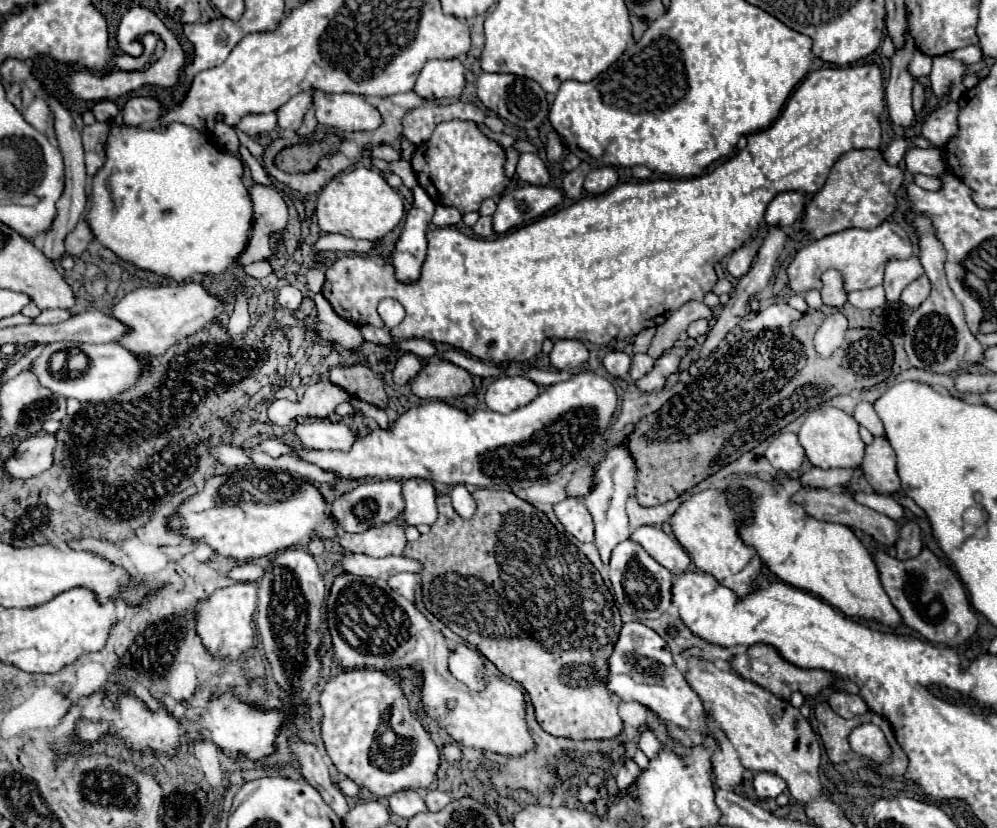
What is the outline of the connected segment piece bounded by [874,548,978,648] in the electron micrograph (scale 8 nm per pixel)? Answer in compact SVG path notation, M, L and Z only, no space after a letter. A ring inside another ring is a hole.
M928 548L921 550L916 558L904 562L888 556L884 550L874 550L874 562L880 570L880 580L886 594L902 614L904 624L908 628L914 628L934 644L944 644L950 648L958 648L966 644L976 634L978 618L966 598L966 590L962 582ZM948 622L954 622L958 626L958 634L954 638L944 636L944 628Z

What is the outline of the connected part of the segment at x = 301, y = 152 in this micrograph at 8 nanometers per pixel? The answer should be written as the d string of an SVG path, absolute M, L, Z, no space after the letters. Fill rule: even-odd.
M328 136L320 142L312 142L312 144L296 144L290 148L284 148L278 156L276 156L276 166L284 172L296 174L296 172L310 172L316 168L318 160L324 154L336 152L340 144L340 138L336 136Z

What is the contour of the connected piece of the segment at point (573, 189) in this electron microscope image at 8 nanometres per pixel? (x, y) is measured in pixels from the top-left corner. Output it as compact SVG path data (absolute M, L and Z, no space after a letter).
M582 162L576 170L568 172L562 180L562 186L564 186L564 194L570 198L570 200L578 200L580 194L582 194L582 186L584 186L584 178L586 174L590 172L590 166L586 162Z

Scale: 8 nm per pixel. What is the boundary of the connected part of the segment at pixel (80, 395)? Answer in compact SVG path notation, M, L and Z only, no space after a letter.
M54 342L54 344L48 344L44 348L44 352L40 354L40 358L32 364L38 380L42 386L50 388L52 392L64 396L64 398L76 398L78 402L92 402L92 404L98 404L98 402L106 402L106 400L112 400L116 398L118 394L122 394L124 390L130 390L138 384L138 380L150 372L154 368L154 362L152 360L144 360L140 358L138 354L132 354L128 348L112 342L112 344L78 344L78 348L82 352L88 354L90 358L90 368L86 372L80 374L80 378L66 378L66 380L58 380L54 378L54 374L50 372L50 358L54 352L58 350L68 350L68 348L74 348L72 342Z

